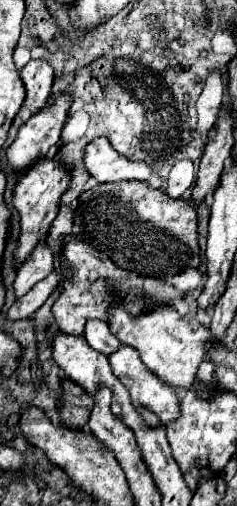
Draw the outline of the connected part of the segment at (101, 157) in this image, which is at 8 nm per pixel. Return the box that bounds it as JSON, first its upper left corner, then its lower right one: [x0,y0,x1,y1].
[85,138,153,182]

